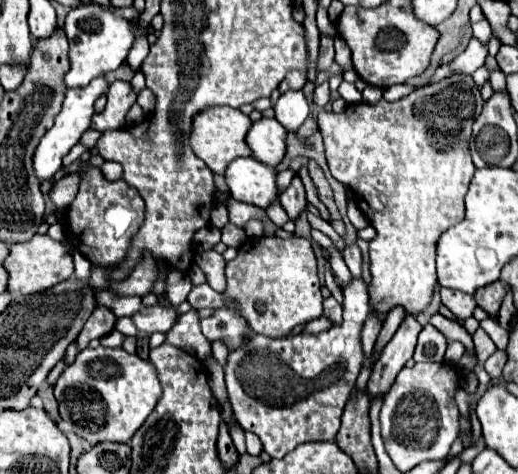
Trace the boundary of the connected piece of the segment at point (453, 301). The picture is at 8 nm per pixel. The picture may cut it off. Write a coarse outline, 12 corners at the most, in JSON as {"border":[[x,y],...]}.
{"border":[[441,289],[441,303],[461,321],[473,317],[477,301]]}

